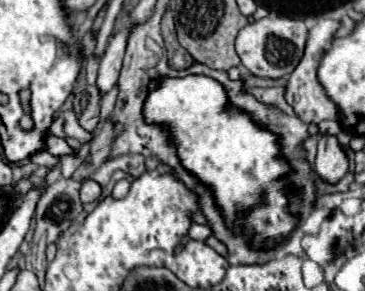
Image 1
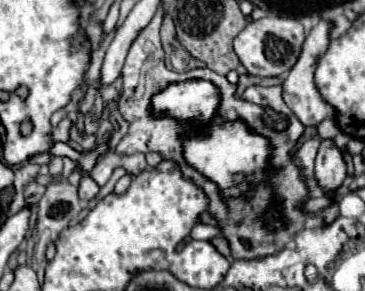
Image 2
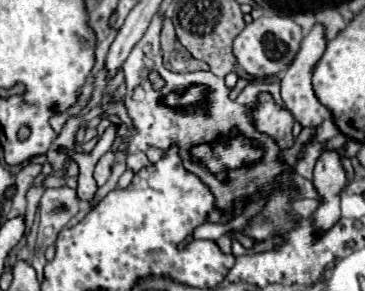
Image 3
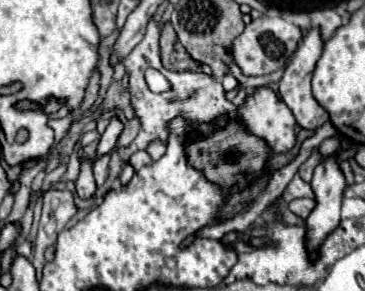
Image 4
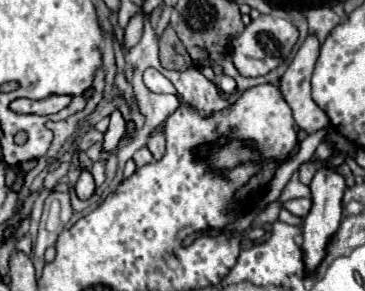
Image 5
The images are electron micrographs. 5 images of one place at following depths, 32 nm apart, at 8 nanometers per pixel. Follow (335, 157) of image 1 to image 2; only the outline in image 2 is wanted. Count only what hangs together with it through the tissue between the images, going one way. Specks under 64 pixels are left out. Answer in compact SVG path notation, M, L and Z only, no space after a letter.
M320 140L314 176L324 190L334 190L346 178L346 162L334 140Z

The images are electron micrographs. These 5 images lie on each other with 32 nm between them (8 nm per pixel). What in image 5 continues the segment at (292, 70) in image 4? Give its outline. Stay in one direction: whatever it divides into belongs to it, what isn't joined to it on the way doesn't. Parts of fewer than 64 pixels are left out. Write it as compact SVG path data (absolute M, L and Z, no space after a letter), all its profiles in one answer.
M308 34L308 38L298 48L280 80L282 96L292 108L296 124L308 134L328 124L326 112L312 100L310 94L310 76L318 60L318 54L320 54L320 40L316 34Z

